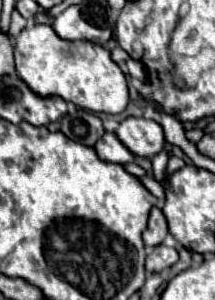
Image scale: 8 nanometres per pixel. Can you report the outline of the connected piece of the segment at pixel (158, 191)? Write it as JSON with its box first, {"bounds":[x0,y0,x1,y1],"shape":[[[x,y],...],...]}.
{"bounds":[138,176,164,203],"shape":[[[144,176],[138,177],[140,181],[142,181],[142,185],[154,195],[154,197],[158,197],[158,201],[162,203],[162,199],[164,199],[164,187],[162,187],[162,183],[156,183],[152,176]]]}

